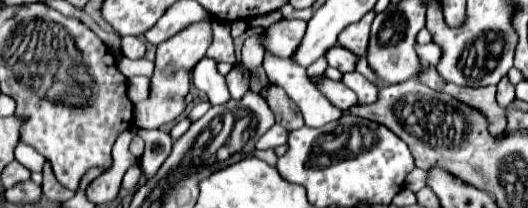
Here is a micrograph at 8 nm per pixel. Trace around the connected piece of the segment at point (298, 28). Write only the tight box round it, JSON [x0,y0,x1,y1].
[263,18,307,58]

